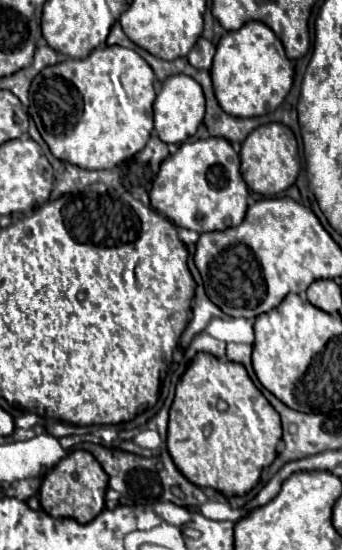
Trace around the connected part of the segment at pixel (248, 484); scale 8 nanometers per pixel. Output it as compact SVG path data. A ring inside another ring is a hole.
M199 352L187 372L181 376L175 390L175 400L169 410L169 424L167 450L179 472L191 484L197 484L199 488L213 488L227 498L245 496L257 486L261 470L275 460L277 444L281 440L281 418L257 390L245 368L235 362L221 362L207 352ZM219 398L229 404L227 412L219 412L215 408Z

